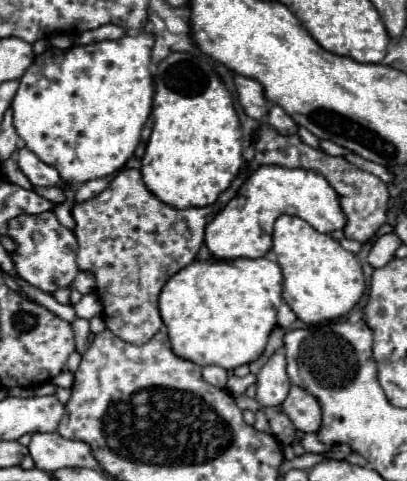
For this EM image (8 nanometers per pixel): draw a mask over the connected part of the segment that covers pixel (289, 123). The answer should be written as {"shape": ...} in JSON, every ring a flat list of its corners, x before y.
{"shape":[[272,105,268,111,268,123,274,125,274,129,278,129,278,133,296,133,296,123,292,121,292,117,278,105]]}

